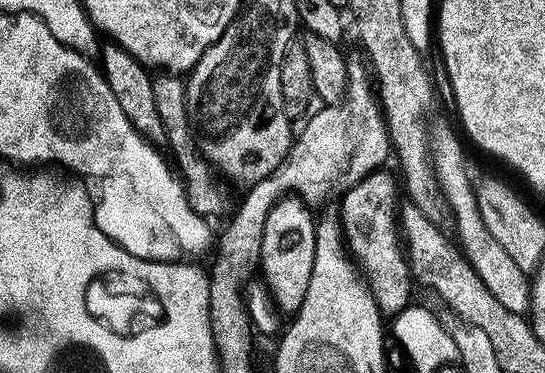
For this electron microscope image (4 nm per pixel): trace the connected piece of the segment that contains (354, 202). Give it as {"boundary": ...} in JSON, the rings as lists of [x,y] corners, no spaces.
{"boundary":[[[380,169],[350,187],[344,193],[346,196],[339,218],[346,241],[353,246],[350,244],[352,253],[355,252],[363,264],[361,270],[376,303],[384,315],[393,318],[402,315],[412,305],[415,279],[403,245],[399,216],[397,220],[395,212],[397,182],[393,175],[387,173],[386,169]]]}

